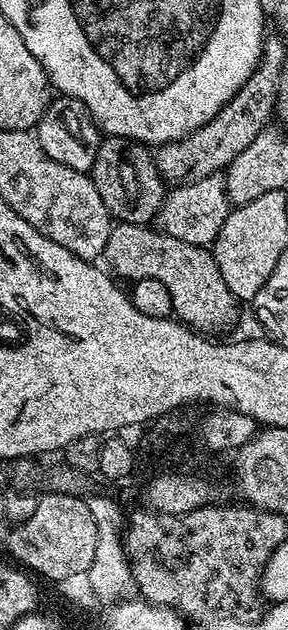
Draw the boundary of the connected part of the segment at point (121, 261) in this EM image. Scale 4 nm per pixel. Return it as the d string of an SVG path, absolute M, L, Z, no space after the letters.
M121 222L112 225L109 232L109 240L103 249L103 258L117 273L123 278L131 278L132 283L145 280L147 277L152 280L159 280L169 288L172 296L172 308L174 317L182 322L184 326L204 335L223 336L232 332L241 322L241 304L233 304L233 320L227 320L227 306L223 300L221 288L226 288L225 280L221 277L221 268L217 268L214 253L210 249L202 246L190 246L173 236L163 233L162 229L151 230L150 225L138 226Z

